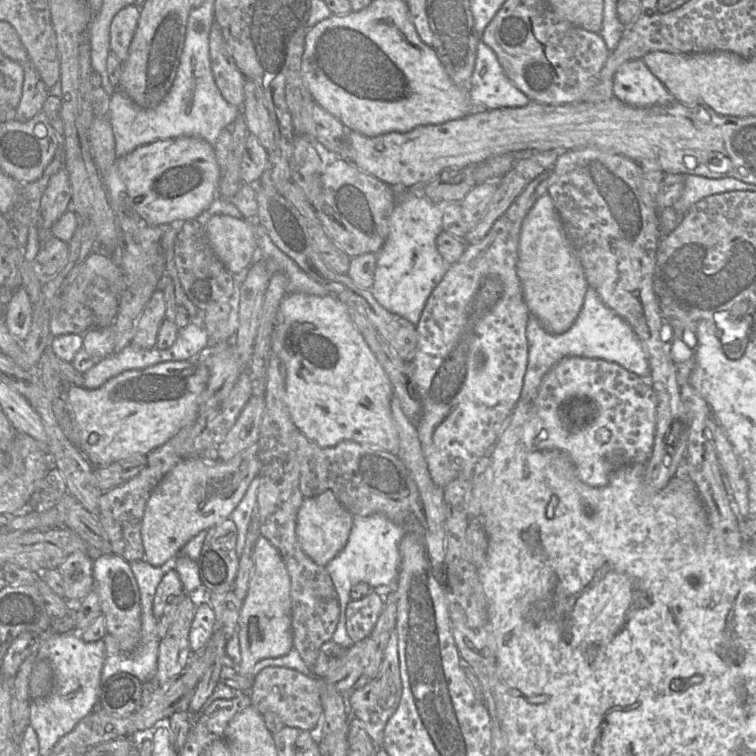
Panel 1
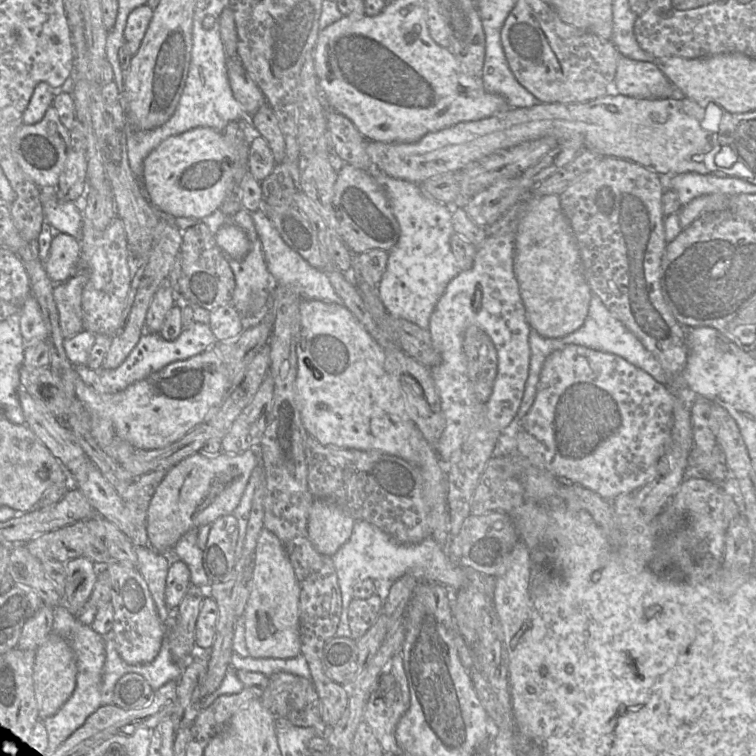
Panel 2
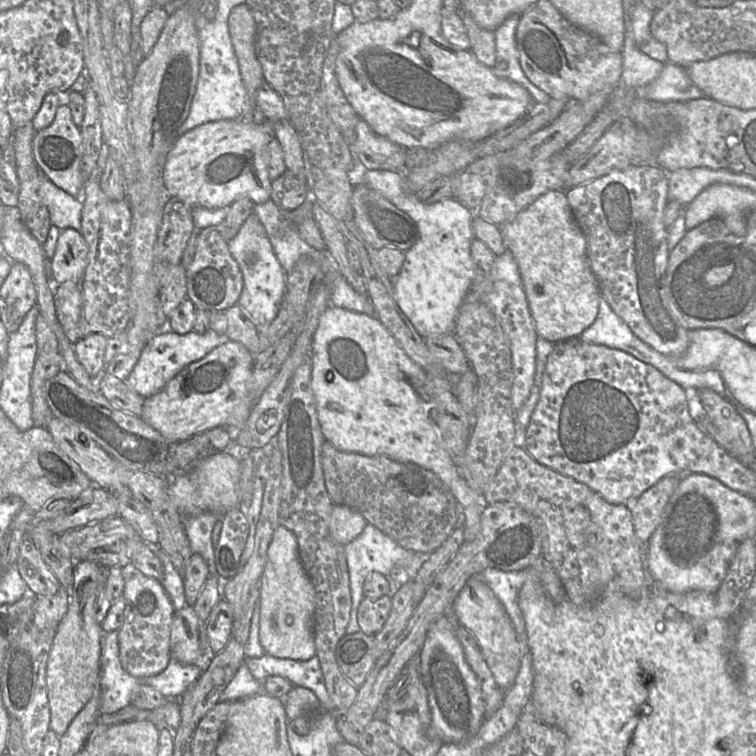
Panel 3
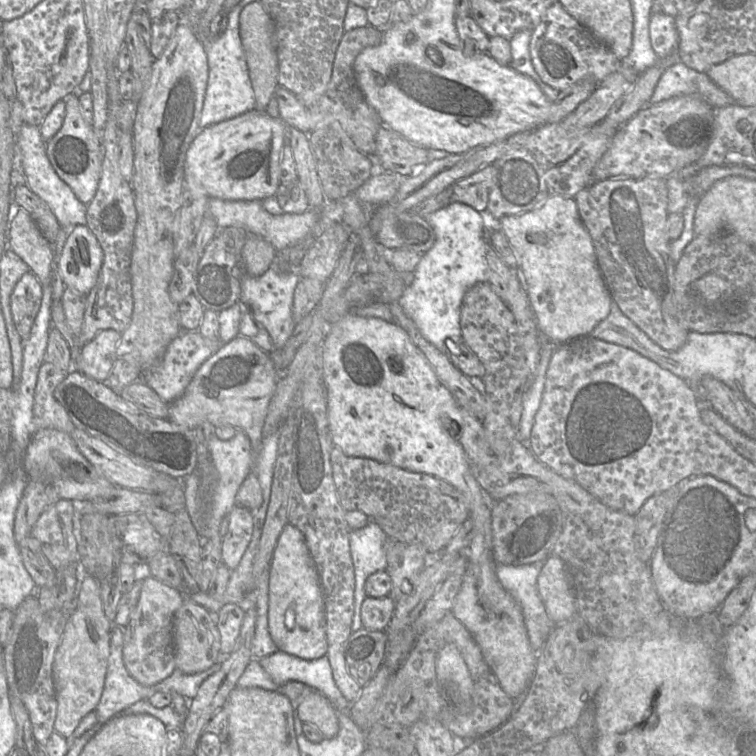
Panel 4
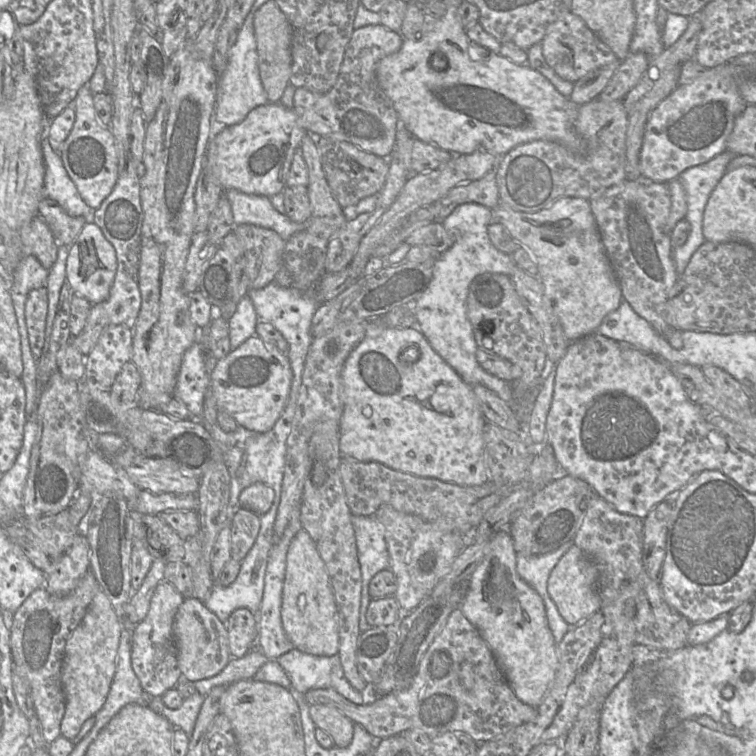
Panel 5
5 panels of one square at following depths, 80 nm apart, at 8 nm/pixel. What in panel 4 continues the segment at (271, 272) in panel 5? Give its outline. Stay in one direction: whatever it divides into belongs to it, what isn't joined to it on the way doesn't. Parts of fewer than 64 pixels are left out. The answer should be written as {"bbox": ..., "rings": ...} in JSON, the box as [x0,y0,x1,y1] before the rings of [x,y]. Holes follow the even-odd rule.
{"bbox":[243,234,278,275],"rings":[[[247,234],[243,258],[246,274],[263,275],[277,259],[278,251],[268,241],[253,234]]]}

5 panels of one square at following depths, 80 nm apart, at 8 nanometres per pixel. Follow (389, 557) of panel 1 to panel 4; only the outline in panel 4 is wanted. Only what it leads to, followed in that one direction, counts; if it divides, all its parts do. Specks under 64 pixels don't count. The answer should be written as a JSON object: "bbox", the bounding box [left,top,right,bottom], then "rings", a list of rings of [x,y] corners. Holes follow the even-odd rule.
{"bbox":[350,518,390,632],"rings":[[[368,518],[368,524],[363,528],[350,531],[350,550],[355,572],[355,591],[354,591],[354,605],[355,611],[352,621],[353,632],[361,630],[363,624],[361,621],[361,606],[367,597],[365,592],[365,583],[368,577],[377,571],[386,570],[387,568],[387,545],[390,538],[381,529],[381,527]]]}

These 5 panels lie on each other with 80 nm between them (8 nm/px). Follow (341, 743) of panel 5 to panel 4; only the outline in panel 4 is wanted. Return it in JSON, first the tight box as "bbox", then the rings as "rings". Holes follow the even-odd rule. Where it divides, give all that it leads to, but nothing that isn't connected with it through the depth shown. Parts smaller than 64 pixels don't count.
{"bbox":[295,692,339,738],"rings":[[[319,692],[306,695],[295,707],[296,717],[320,730],[325,738],[333,738],[339,732],[338,711]]]}

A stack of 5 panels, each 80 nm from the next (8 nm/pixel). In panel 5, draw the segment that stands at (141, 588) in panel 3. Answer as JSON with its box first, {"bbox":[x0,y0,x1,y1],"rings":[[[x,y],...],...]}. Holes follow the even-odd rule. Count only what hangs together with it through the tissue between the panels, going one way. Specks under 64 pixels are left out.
{"bbox":[131,582,186,696],"rings":[[[160,582],[152,596],[146,617],[133,626],[131,631],[131,663],[143,690],[150,696],[162,696],[166,691],[176,688],[181,678],[185,678],[179,668],[178,648],[174,635],[174,618],[186,598],[170,583]]]}

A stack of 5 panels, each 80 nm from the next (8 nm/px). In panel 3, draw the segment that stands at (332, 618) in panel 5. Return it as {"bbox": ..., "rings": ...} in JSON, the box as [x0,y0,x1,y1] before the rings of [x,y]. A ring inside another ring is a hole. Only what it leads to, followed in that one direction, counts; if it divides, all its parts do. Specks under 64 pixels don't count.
{"bbox":[258,524,315,661],"rings":[[[281,524],[273,533],[265,568],[258,585],[259,639],[266,655],[300,661],[315,657],[315,588],[301,562],[295,534]]]}

